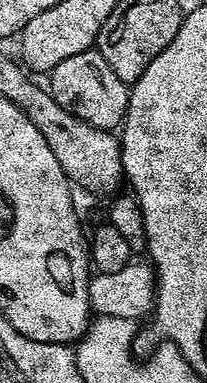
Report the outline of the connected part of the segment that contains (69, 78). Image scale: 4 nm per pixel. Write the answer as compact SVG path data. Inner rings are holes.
M95 48L70 55L70 59L62 59L62 63L58 63L58 67L47 74L46 88L56 102L70 111L70 115L90 123L90 127L115 130L128 112L129 86L118 79L118 75L114 75L110 63L106 63L106 59L102 59Z

